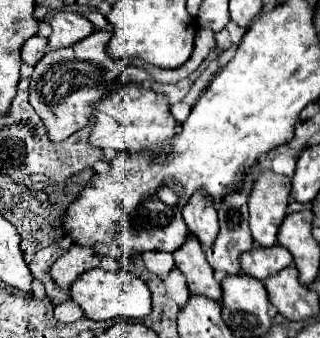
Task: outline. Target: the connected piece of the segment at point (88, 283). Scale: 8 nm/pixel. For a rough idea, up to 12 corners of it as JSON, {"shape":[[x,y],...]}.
{"shape":[[130,270],[84,272],[70,296],[90,320],[144,318],[148,286]]}

